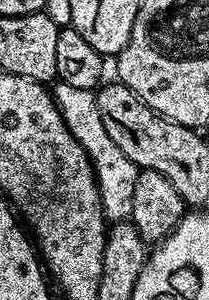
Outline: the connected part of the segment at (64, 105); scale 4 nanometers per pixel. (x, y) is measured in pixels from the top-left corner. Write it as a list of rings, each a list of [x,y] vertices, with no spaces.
[[[58,80],[52,86],[51,92],[68,129],[87,151],[88,157],[93,163],[97,186],[100,189],[101,206],[104,209],[106,220],[110,222],[128,220],[133,213],[135,183],[140,170],[113,142],[111,135],[108,135],[107,129],[103,125],[102,115],[99,114],[96,92],[73,87],[70,83],[62,80]]]

